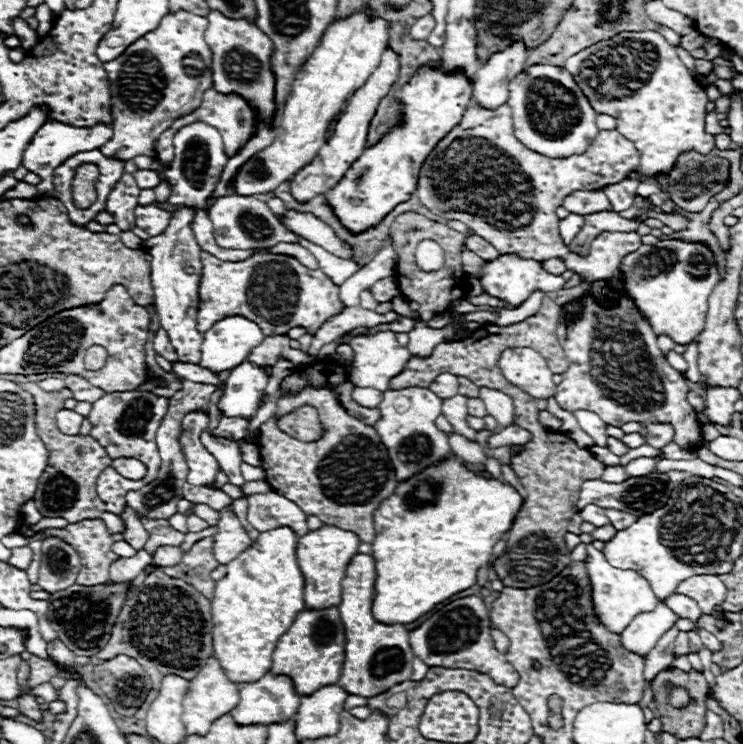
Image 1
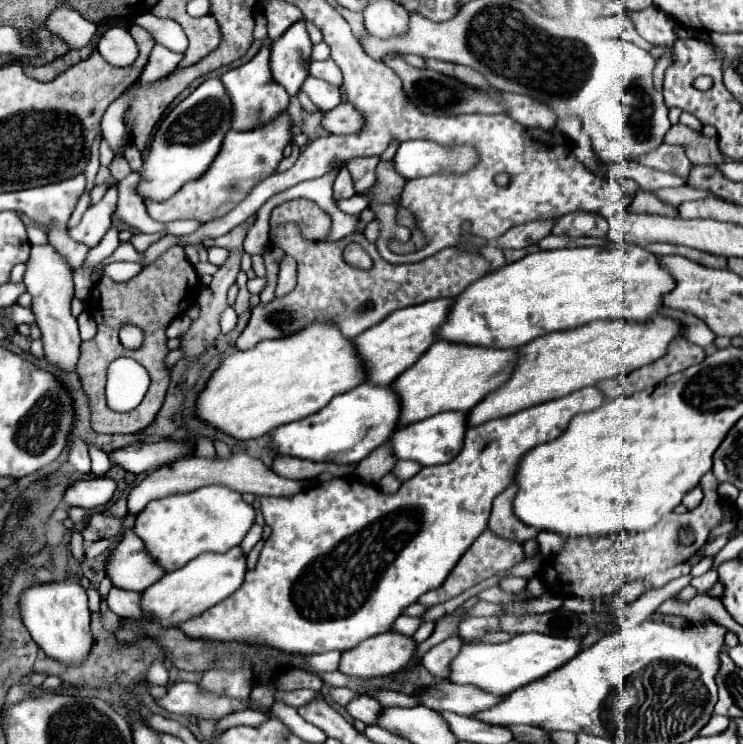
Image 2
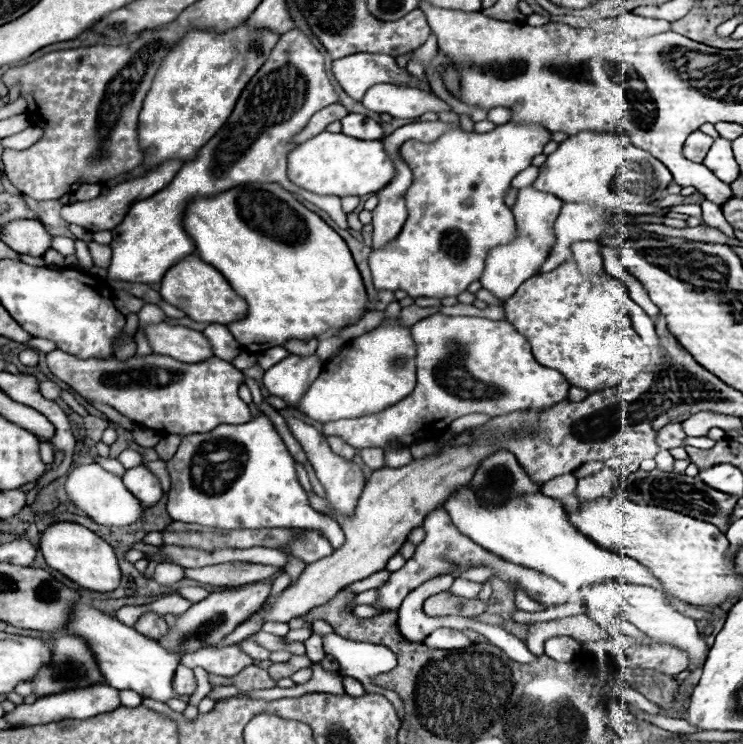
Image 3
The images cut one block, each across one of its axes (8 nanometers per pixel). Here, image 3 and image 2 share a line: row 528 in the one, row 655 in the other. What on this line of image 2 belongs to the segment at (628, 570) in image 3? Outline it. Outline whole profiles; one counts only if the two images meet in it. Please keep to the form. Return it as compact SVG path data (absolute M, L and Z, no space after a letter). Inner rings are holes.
M516 634L508 642L500 644L464 644L456 660L452 660L450 680L454 684L474 684L490 694L510 694L530 682L536 682L556 668L564 666L582 650L582 638L558 638L558 636L544 636L544 634Z

